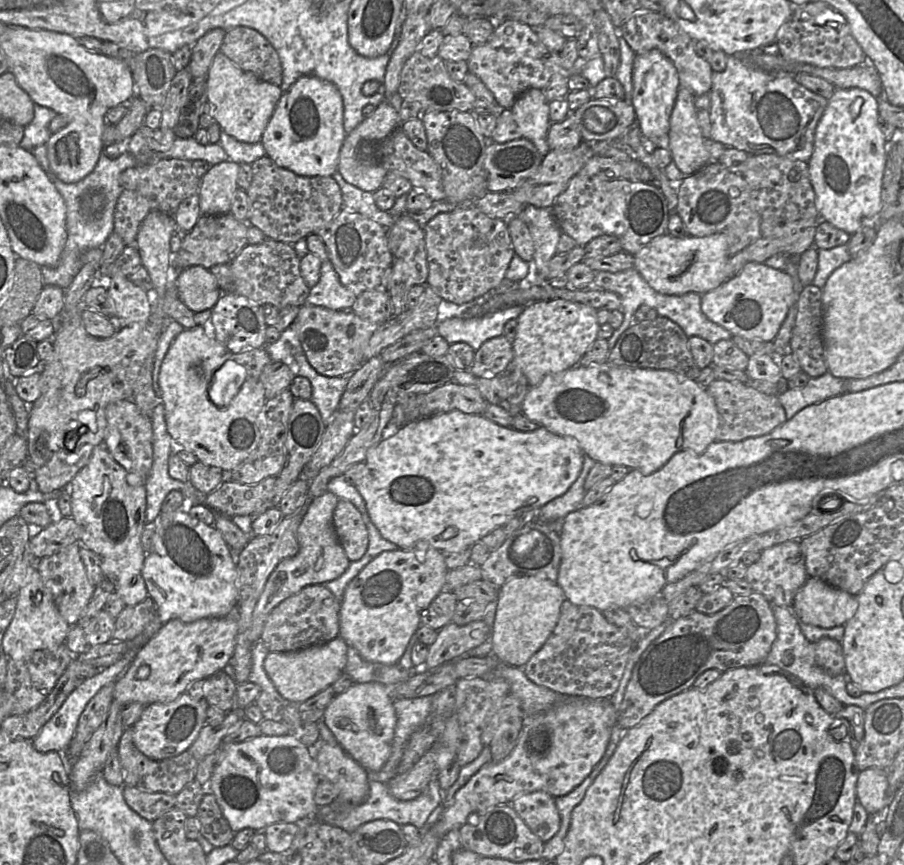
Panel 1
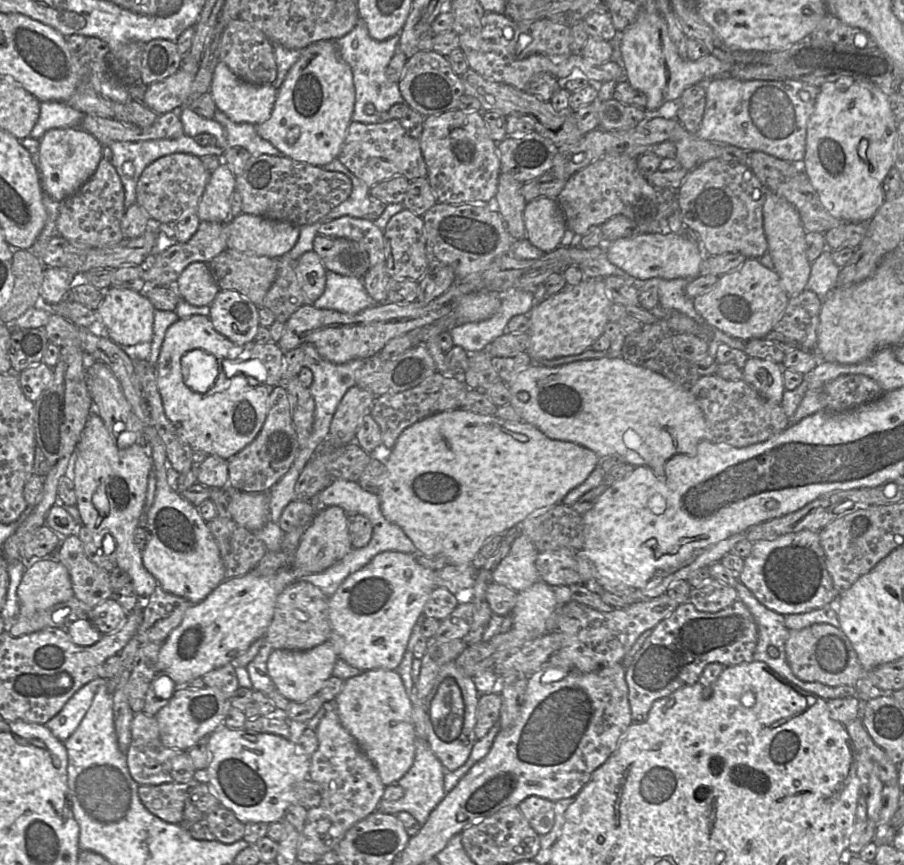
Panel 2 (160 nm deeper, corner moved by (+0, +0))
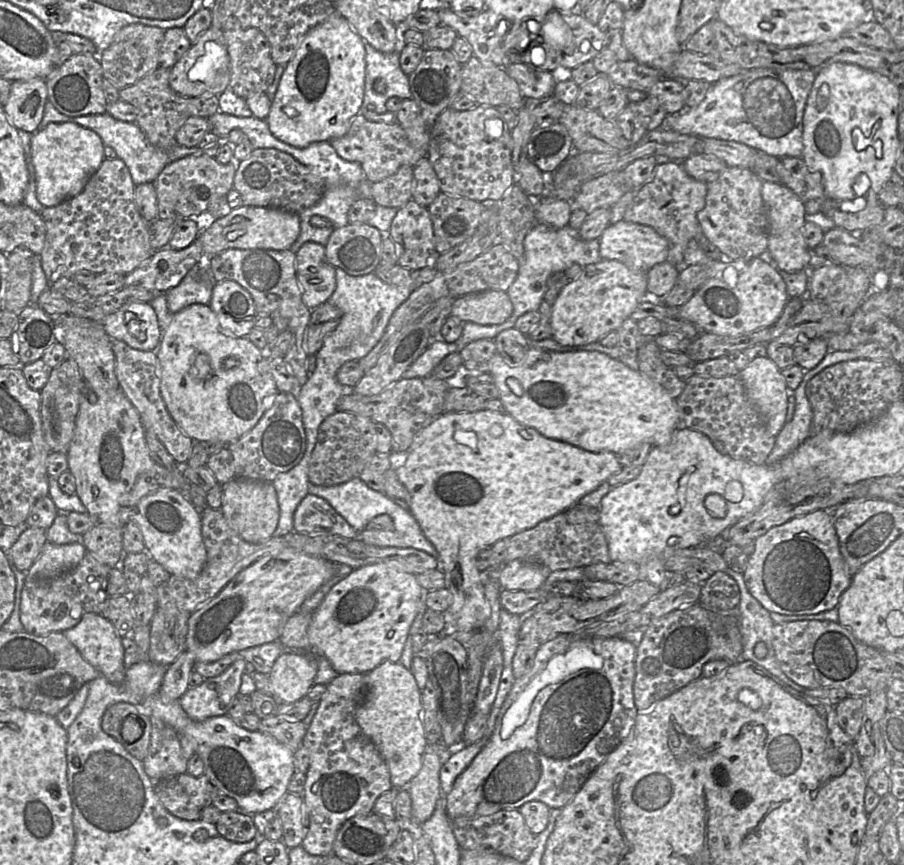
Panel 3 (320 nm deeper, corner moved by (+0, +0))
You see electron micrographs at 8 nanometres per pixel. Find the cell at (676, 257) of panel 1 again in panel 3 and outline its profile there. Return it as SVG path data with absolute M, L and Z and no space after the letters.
M627 222L609 225L599 238L600 255L604 260L616 260L627 267L648 272L653 266L667 261L669 245L665 237L650 226Z

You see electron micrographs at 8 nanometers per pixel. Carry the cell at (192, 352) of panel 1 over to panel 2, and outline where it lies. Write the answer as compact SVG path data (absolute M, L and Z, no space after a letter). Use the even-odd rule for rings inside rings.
M195 314L179 318L166 331L157 364L157 385L166 416L181 439L192 449L226 460L250 444L259 434L269 409L270 385L262 383L256 376L238 372L232 377L225 374L224 360L235 360L245 349L222 334L213 326L209 316ZM202 349L212 354L218 363L218 377L205 393L197 393L184 380L181 359L191 350Z

